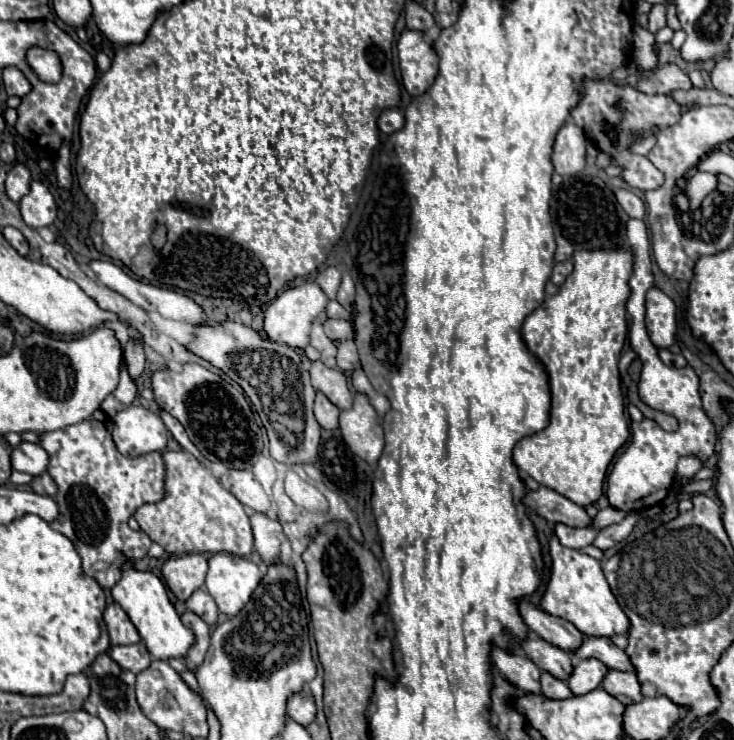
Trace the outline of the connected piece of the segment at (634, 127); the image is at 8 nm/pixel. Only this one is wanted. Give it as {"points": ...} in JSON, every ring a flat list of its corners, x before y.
{"points":[[585,79,583,95,571,109,571,119,585,135,611,157,611,165,621,167,621,179,641,191,651,191,663,185,663,173,643,155,631,153,631,143,645,139,655,131,675,125,681,119,681,105,671,95,647,95,633,85,617,85,611,79]]}

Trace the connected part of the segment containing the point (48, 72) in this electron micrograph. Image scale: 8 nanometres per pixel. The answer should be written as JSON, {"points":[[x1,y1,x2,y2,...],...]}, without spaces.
{"points":[[33,49,27,55,27,63,33,67,33,71,37,71,37,75,41,75,41,79,45,79,47,83,53,83,53,79,61,79,61,67,57,67,57,55,53,55,53,51,41,51,41,49]]}

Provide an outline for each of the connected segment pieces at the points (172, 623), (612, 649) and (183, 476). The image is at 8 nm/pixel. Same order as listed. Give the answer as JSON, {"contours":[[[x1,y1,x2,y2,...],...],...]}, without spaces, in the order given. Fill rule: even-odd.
{"contours":[[[125,563,123,577,111,589,111,595,125,609,125,613,129,615,129,619,137,627,137,631,139,631,139,635,141,635,143,643,147,645,147,651,151,653,153,659,169,661,175,657,185,657,187,651,193,647,193,643,195,643,193,631,181,623,175,607,169,601,165,585,153,573,141,573,133,567,133,563]],[[585,637,585,643,575,653,571,653,571,657,577,657,577,659,595,657,603,661,609,669,635,671,629,655,623,649,619,649,609,637]],[[165,451,163,461,167,467,167,483,165,491,167,497,157,503,147,503,135,511,135,519,145,531,151,541,159,543,169,555,185,555,185,553,231,553,239,557,249,557,253,553,253,533,249,525,249,517,245,513,245,507,229,495,229,491,223,489,219,479,213,475,211,467,197,457,193,457,189,451]]]}

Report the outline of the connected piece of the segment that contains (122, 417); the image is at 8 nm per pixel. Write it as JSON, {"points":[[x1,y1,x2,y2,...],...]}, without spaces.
{"points":[[135,405,113,417,113,439,117,449,131,459,167,449,167,429,159,415]]}

